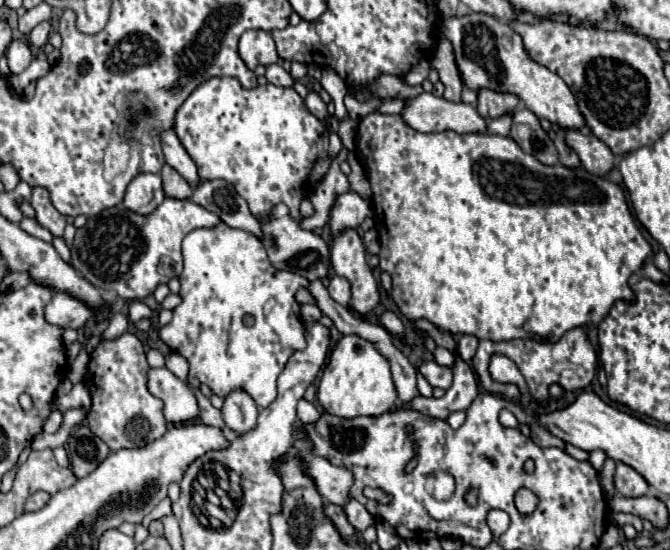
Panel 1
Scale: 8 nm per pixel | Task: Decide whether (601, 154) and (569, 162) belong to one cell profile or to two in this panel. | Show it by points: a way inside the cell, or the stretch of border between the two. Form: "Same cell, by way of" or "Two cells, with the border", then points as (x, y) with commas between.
Two cells, with the border (565, 129), (566, 144), (570, 148), (572, 148), (572, 150), (574, 150), (574, 152), (576, 152), (576, 154), (580, 157), (581, 165)

